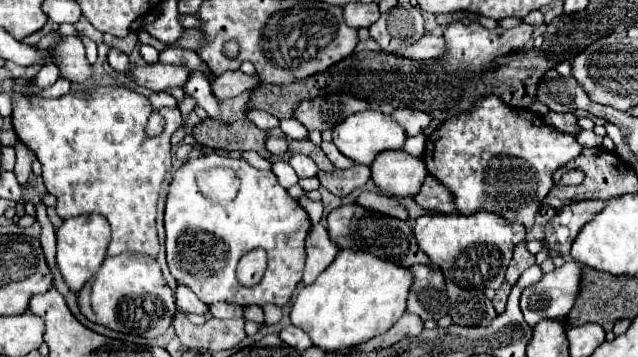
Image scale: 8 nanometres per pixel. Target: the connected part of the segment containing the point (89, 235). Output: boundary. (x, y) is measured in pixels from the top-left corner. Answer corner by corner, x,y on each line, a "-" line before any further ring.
88,214
88,216
76,216
68,218
62,228
56,232
58,236
58,252
56,262
64,276
64,282
72,292
80,292
84,282
96,274
100,264
106,258
106,246
110,242
110,224
100,214

